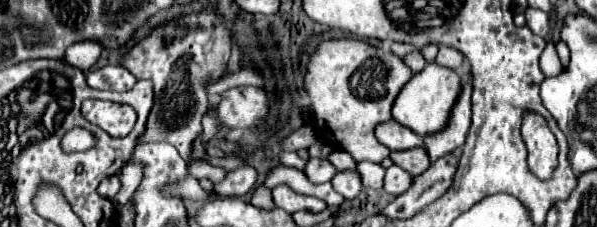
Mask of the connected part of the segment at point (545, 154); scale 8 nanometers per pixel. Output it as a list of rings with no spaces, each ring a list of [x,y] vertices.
[[[537,112],[523,114],[521,136],[529,150],[529,168],[539,178],[551,178],[557,166],[557,140],[547,126],[547,120]]]

